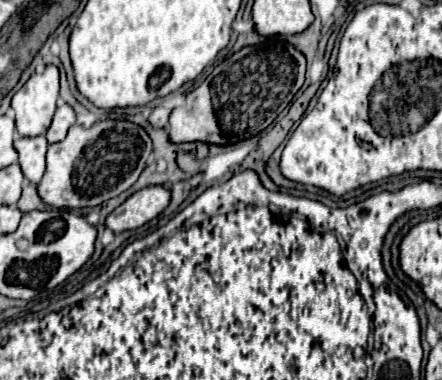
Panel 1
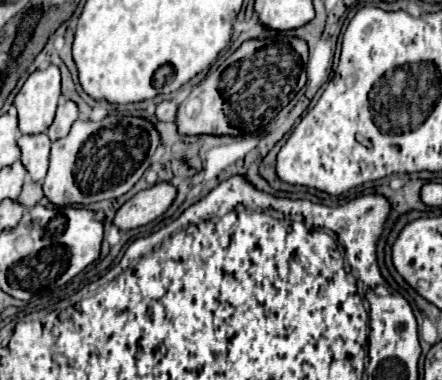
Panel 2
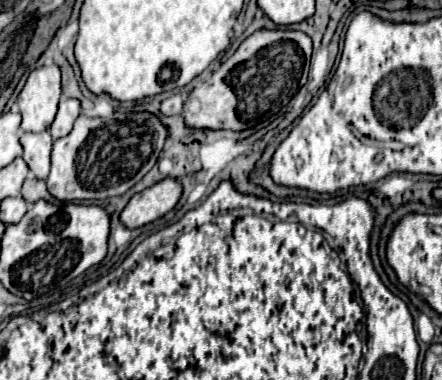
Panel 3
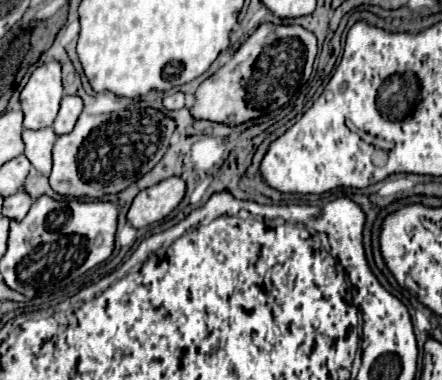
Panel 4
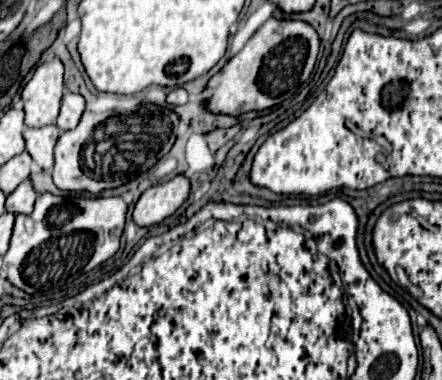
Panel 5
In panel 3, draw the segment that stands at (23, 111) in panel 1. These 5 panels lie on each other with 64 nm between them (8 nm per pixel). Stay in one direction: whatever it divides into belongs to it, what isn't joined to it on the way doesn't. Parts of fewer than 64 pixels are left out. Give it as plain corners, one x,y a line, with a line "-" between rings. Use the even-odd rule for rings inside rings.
56,64
40,66
30,72
22,92
18,94
18,106
22,112
22,130
42,132
54,122
60,100
60,68

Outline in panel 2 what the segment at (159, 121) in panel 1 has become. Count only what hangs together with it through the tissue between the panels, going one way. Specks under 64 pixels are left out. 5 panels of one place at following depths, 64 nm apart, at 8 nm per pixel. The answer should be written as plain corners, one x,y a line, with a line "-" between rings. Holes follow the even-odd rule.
164,100
164,102
160,102
158,108
156,108
158,120
174,120
174,118
176,118
176,108
178,108
178,104
176,104
174,100

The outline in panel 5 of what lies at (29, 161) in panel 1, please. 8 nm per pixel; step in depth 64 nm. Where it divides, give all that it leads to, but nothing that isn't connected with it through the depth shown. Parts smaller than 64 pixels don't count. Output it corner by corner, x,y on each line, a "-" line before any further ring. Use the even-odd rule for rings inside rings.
56,124
24,130
26,150
42,170
52,170
54,166
54,146
58,136
60,136
60,128

